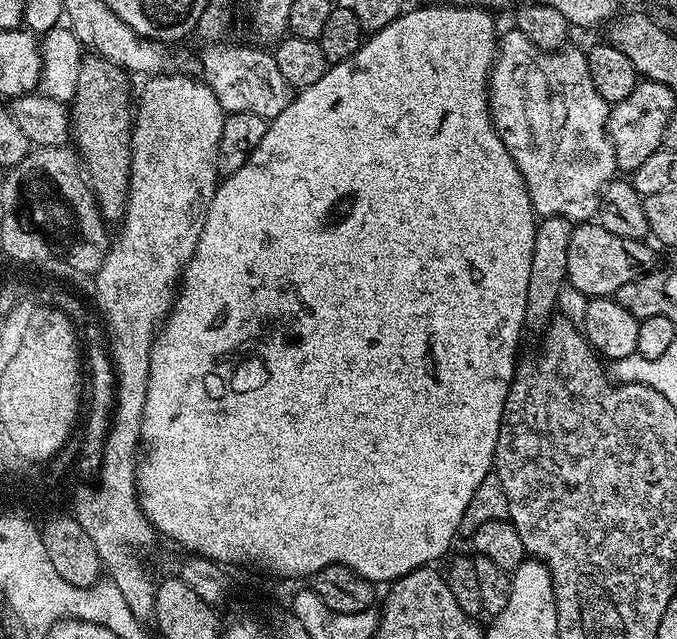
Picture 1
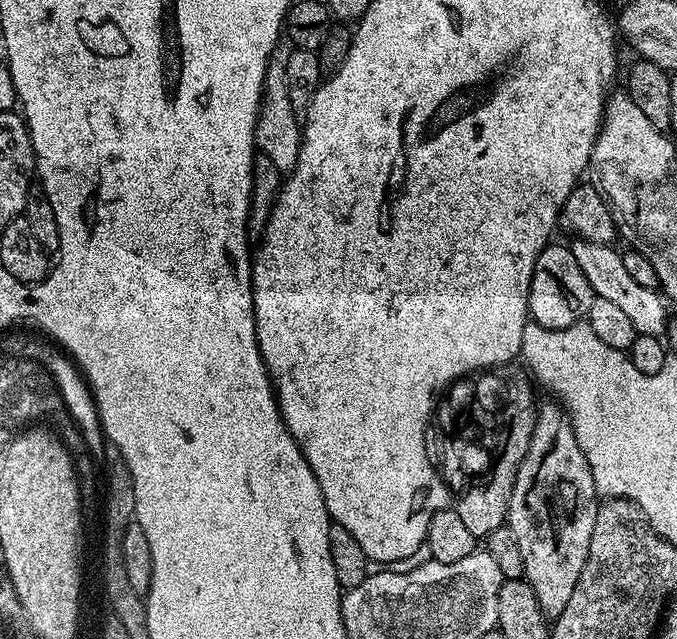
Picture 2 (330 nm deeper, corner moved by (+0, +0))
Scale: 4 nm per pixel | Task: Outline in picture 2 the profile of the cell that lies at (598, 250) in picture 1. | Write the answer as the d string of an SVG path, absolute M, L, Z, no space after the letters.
M550 242L542 254L538 254L538 262L530 278L528 314L544 328L565 328L585 319L594 299L590 282L586 282L586 274L582 274L578 262L574 262L571 247L567 243L556 243Z

